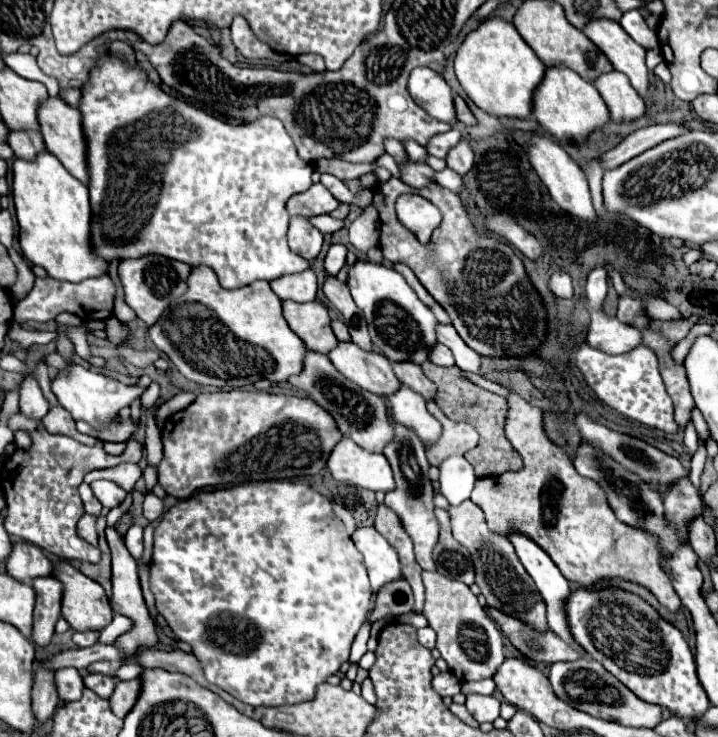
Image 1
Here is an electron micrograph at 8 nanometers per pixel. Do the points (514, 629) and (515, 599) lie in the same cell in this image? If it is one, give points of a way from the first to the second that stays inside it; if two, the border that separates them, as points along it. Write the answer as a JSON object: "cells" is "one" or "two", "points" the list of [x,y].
{"cells":"two","points":[[490,607],[501,610],[512,618],[517,618],[526,626],[532,627],[536,632],[548,633],[549,631]]}

